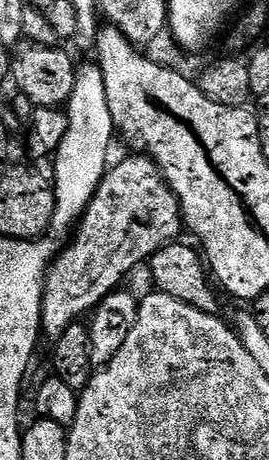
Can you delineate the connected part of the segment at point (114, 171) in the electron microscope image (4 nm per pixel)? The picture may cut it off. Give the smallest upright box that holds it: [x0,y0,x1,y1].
[41,154,183,342]

